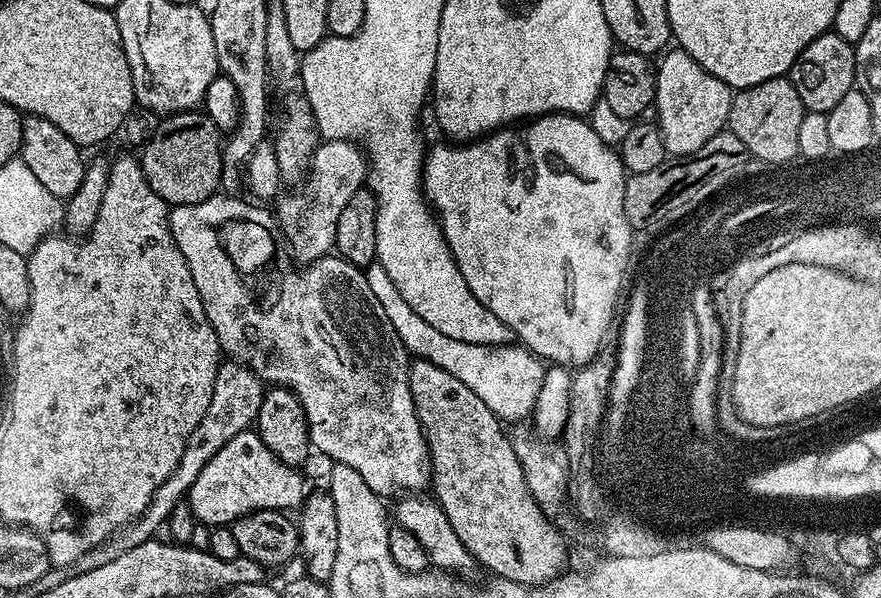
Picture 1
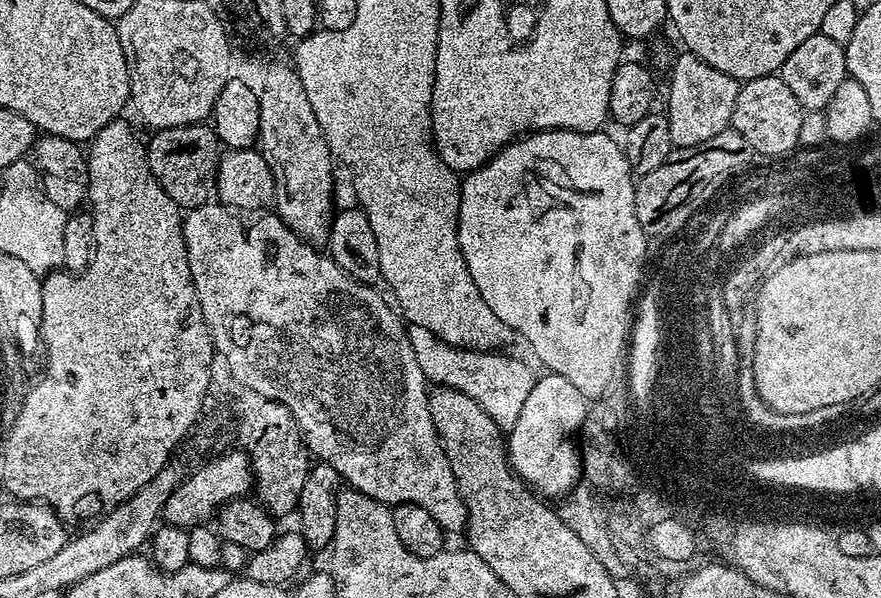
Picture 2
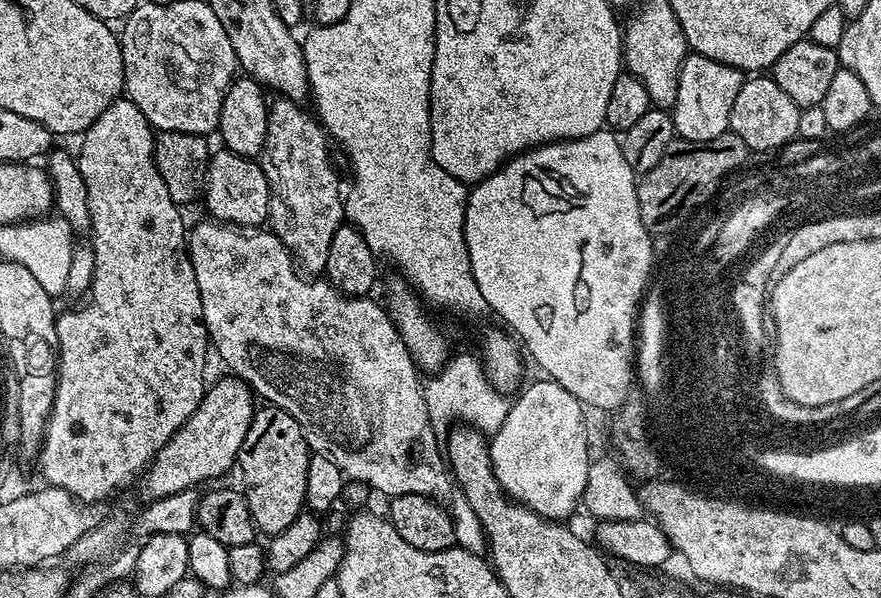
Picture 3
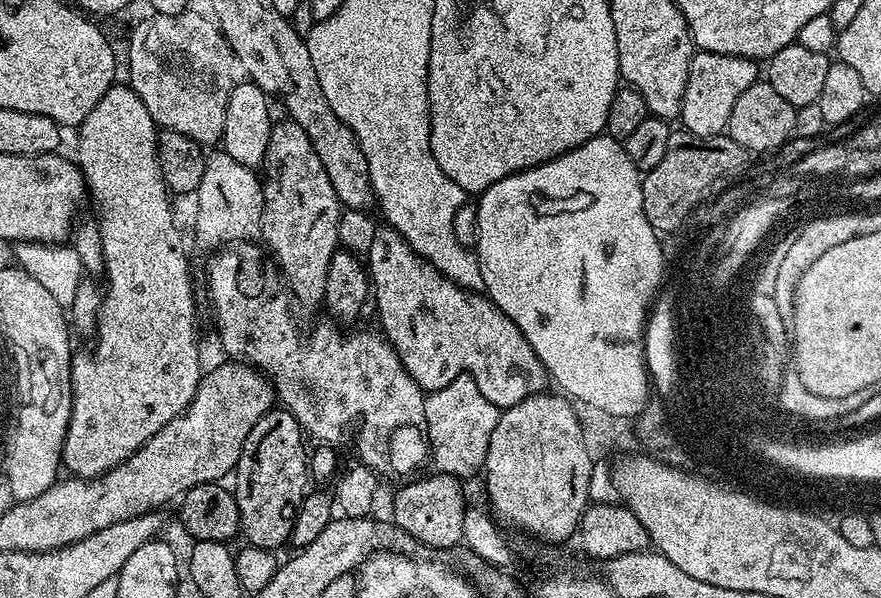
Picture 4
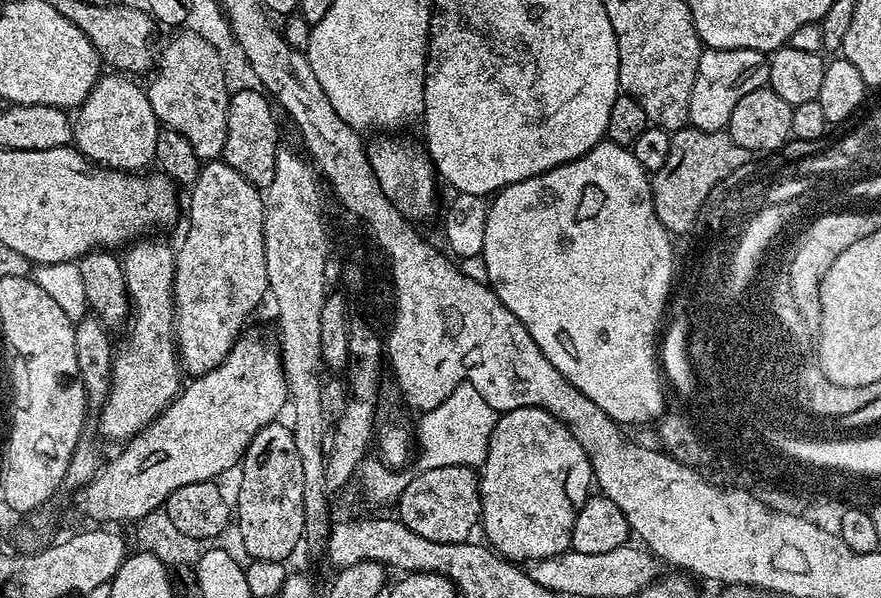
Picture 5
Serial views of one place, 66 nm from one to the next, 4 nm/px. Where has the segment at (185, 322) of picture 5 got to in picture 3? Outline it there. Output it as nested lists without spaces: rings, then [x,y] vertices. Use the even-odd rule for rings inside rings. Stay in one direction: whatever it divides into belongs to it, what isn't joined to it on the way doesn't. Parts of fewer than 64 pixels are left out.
[[[227,150],[219,151],[213,151],[208,157],[208,181],[202,193],[202,204],[208,207],[207,215],[217,222],[233,226],[263,225],[267,221],[270,206],[266,174],[255,159]]]

